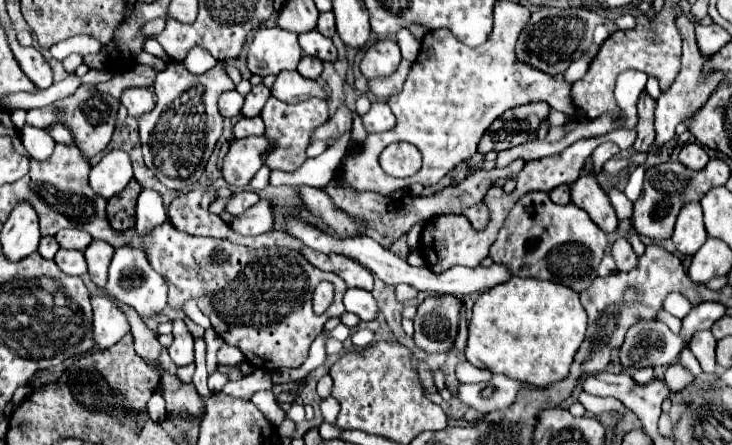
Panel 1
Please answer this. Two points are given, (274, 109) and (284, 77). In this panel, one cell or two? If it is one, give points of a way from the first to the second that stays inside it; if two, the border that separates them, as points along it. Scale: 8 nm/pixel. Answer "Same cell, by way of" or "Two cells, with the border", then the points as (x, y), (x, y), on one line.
Two cells, with the border (271, 96), (290, 104), (297, 104), (302, 102), (302, 100), (313, 97), (327, 100)

